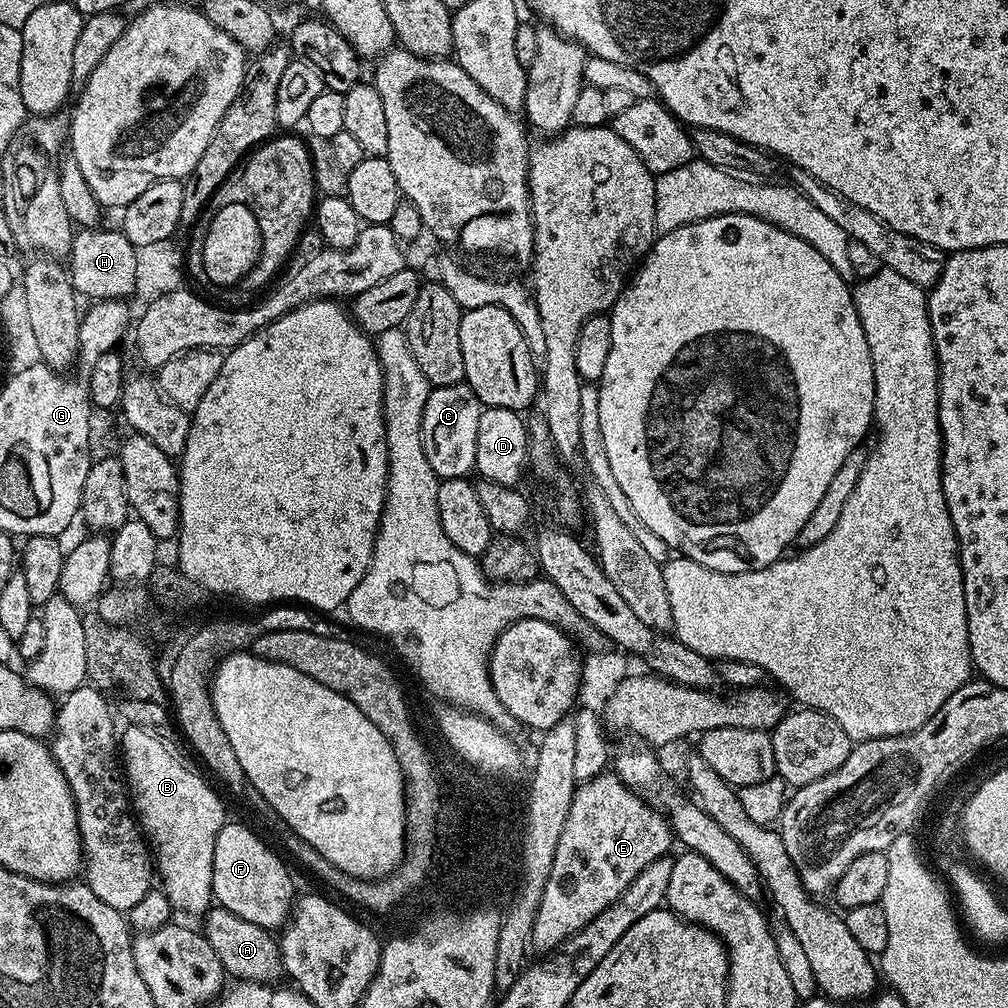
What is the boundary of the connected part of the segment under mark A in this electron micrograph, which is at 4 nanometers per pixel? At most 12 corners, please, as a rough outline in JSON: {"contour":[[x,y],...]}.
{"contour":[[219,906],[204,937],[237,981],[284,976],[277,937]]}

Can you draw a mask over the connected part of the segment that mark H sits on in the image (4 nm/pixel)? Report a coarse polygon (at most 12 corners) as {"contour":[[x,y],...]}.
{"contour":[[84,228],[66,271],[89,301],[135,290],[136,248],[123,231]]}

